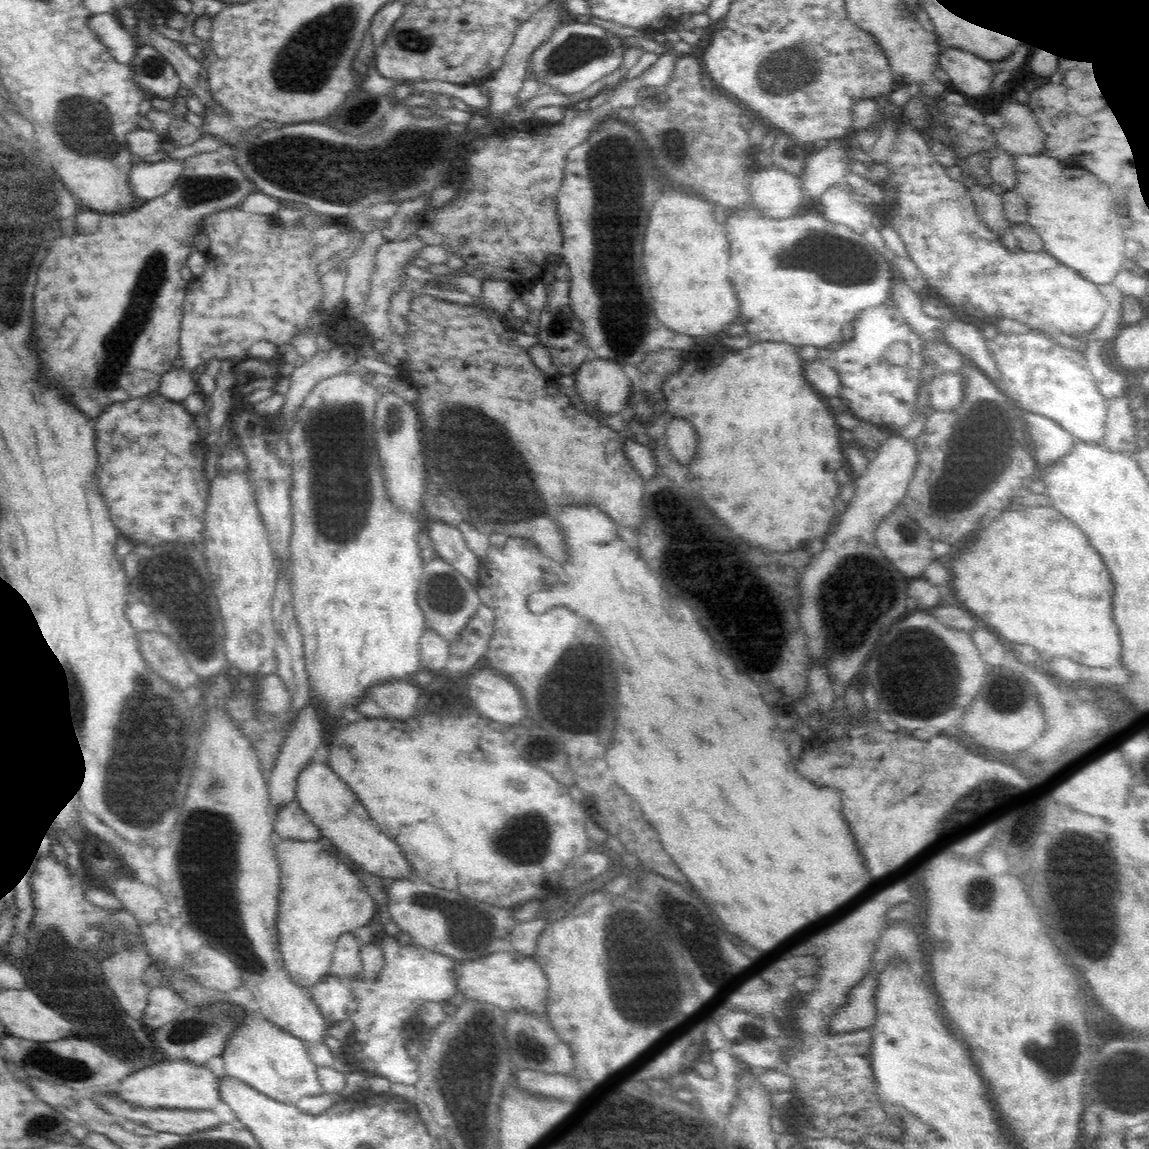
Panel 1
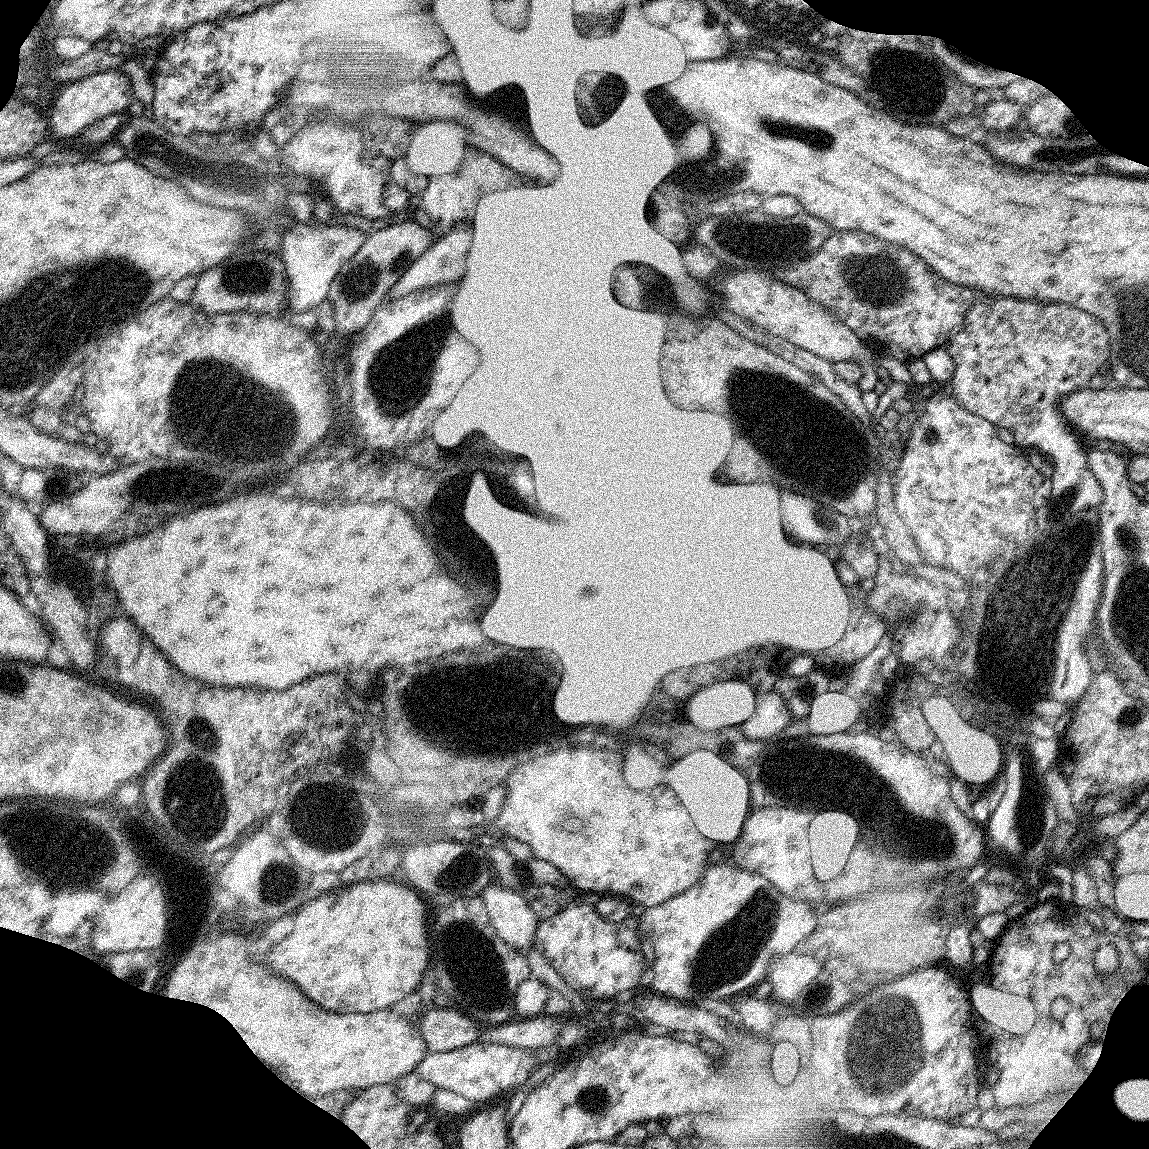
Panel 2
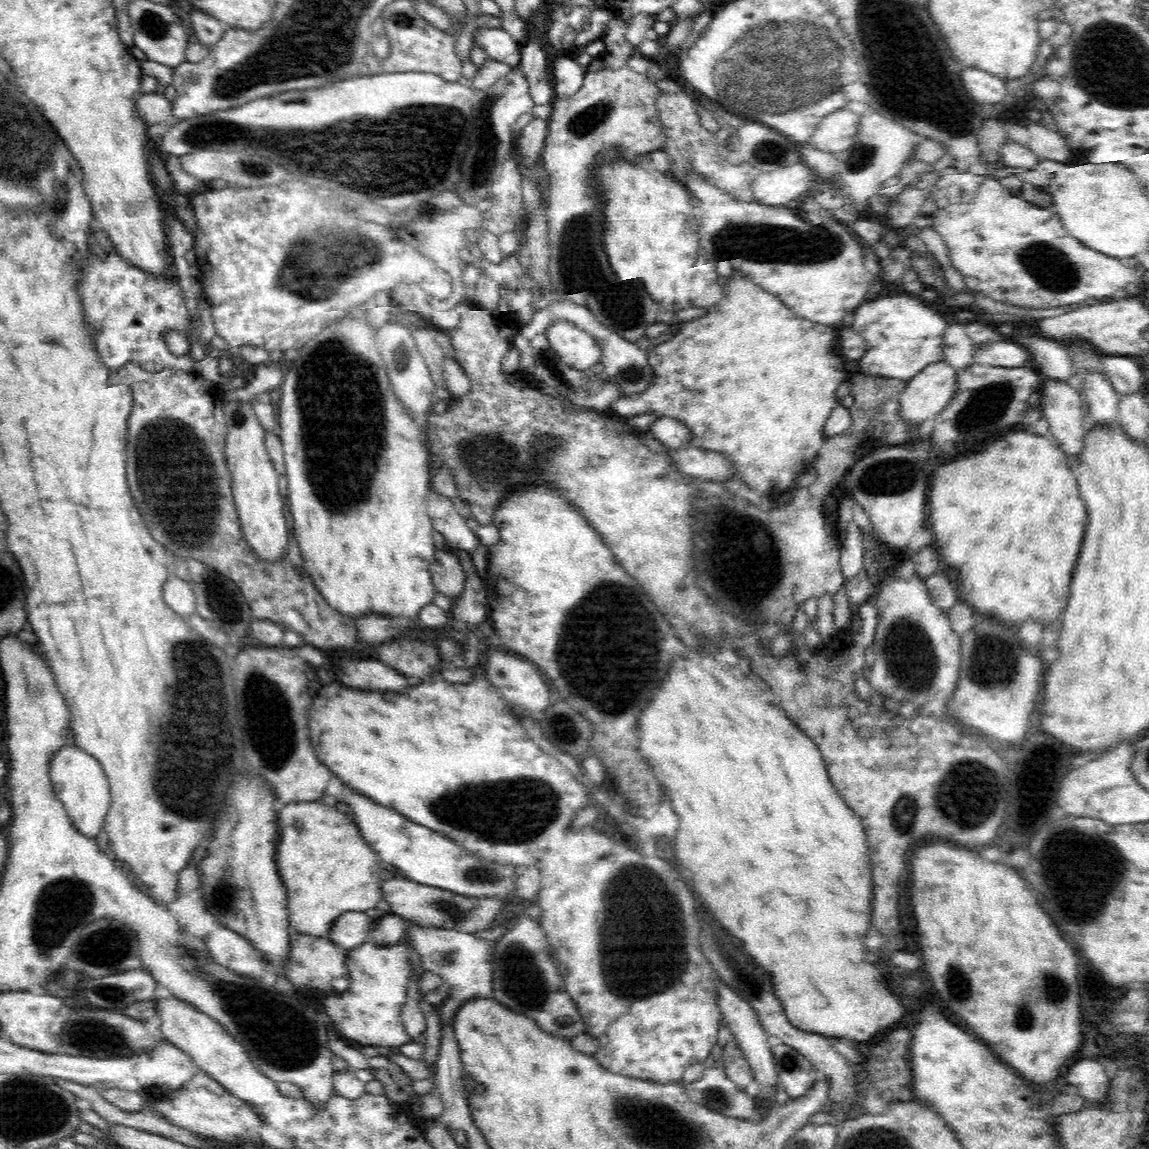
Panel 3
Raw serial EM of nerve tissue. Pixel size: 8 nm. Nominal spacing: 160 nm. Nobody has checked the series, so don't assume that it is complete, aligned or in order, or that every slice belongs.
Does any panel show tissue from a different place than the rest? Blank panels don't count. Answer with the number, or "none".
none

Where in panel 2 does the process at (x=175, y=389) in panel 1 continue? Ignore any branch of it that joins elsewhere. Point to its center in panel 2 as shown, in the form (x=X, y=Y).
(x=940, y=367)

